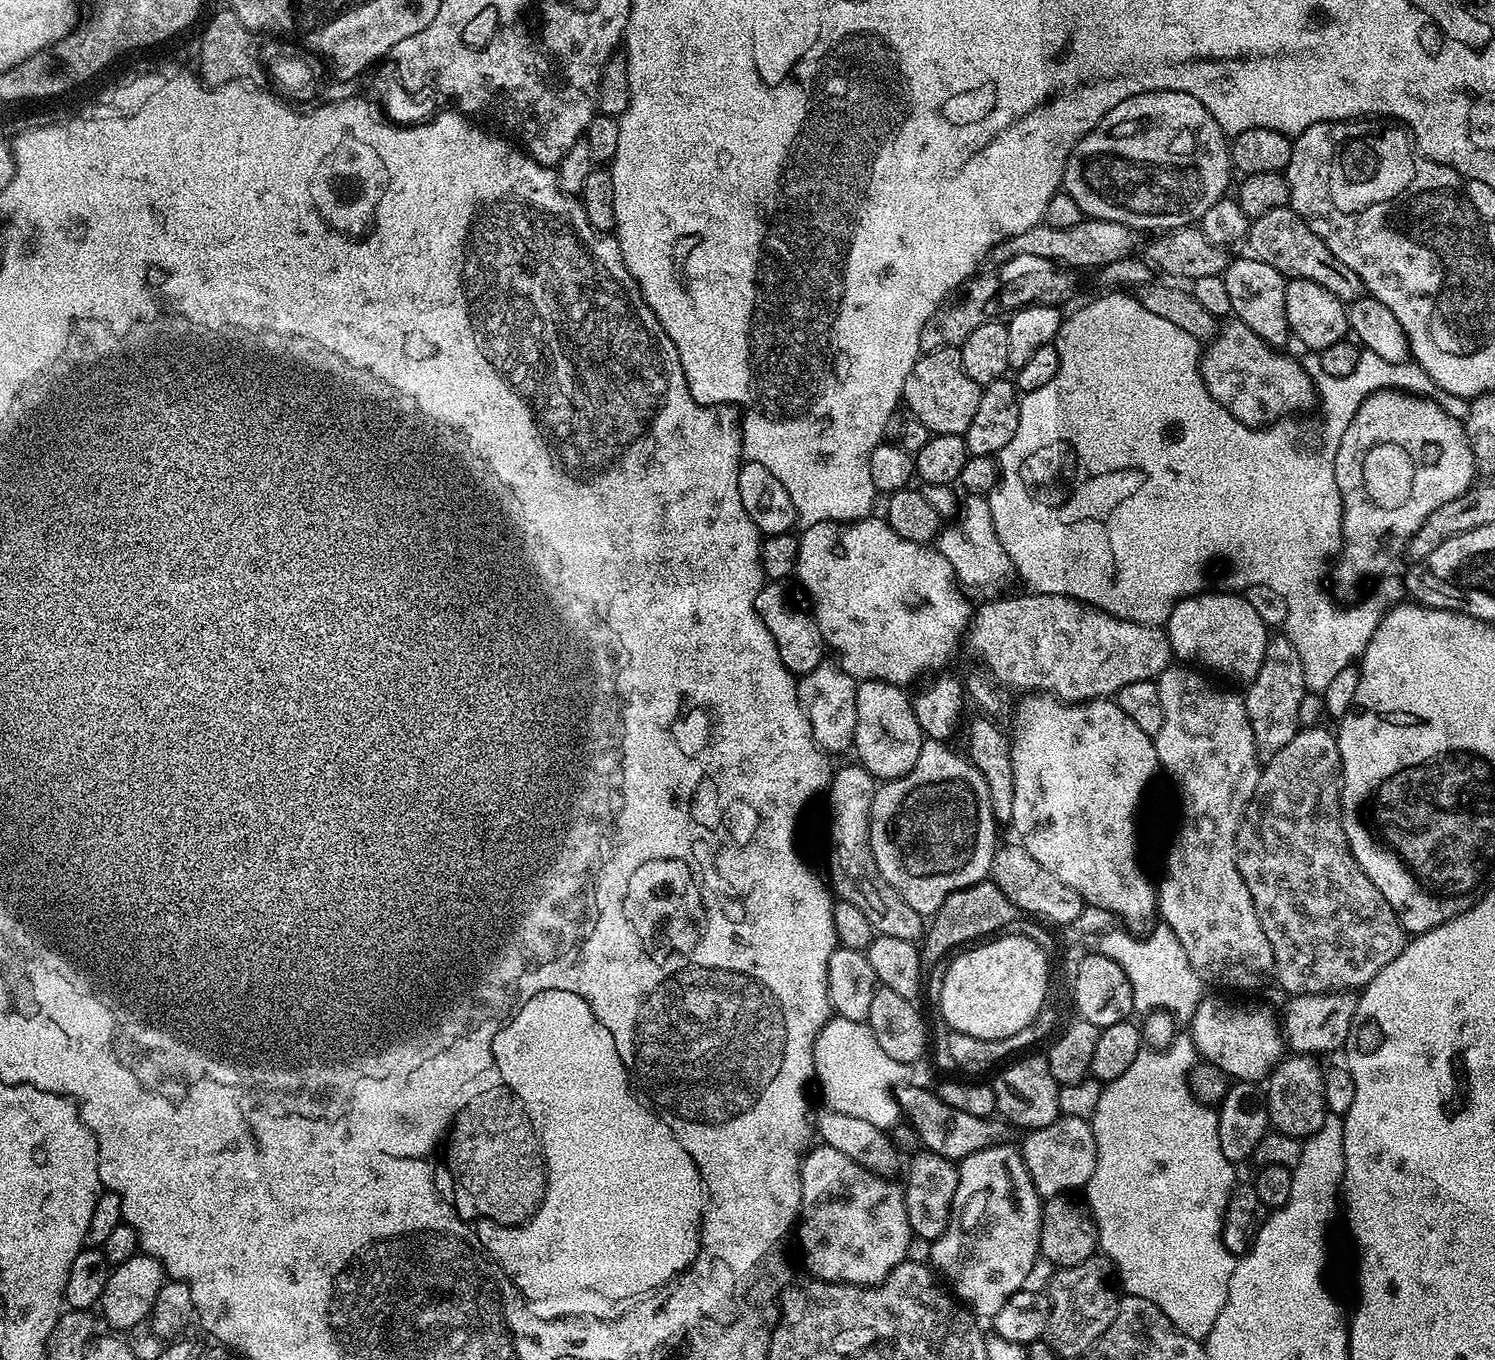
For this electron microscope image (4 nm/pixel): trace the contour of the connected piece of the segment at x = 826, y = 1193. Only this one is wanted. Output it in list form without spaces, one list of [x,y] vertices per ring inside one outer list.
[[[816,1146],[800,1161],[800,1214],[794,1228],[794,1236],[800,1239],[800,1252],[808,1267],[809,1277],[831,1284],[877,1286],[909,1259],[908,1247],[914,1243],[912,1227],[906,1218],[906,1202],[903,1187],[896,1180],[874,1174],[858,1162],[838,1154],[838,1150]]]

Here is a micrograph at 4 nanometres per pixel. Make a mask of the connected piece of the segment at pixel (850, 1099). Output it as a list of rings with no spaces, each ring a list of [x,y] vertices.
[[[841,1016],[828,1019],[812,1042],[812,1057],[816,1067],[814,1080],[817,1085],[820,1083],[820,1092],[824,1095],[823,1103],[827,1107],[838,1110],[842,1114],[850,1114],[854,1118],[863,1118],[865,1122],[885,1130],[892,1130],[896,1119],[898,1121],[901,1119],[902,1113],[894,1095],[894,1089],[898,1083],[896,1075],[902,1072],[901,1065],[896,1064],[894,1058],[890,1058],[890,1054],[882,1050],[882,1046],[878,1046],[867,1023],[854,1022],[850,1018]]]

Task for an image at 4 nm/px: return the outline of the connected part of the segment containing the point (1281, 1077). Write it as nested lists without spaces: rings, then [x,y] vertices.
[[[1291,1055],[1290,1060],[1281,1059],[1271,1070],[1266,1080],[1266,1099],[1268,1101],[1268,1118],[1271,1127],[1284,1136],[1307,1138],[1319,1130],[1326,1115],[1324,1106],[1324,1072],[1315,1064],[1315,1059],[1308,1056]]]

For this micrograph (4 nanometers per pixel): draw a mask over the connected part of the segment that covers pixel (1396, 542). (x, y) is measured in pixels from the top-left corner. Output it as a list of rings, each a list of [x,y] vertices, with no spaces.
[[[1396,390],[1377,392],[1376,395],[1364,400],[1358,414],[1354,414],[1350,426],[1346,426],[1346,434],[1342,434],[1342,442],[1338,442],[1338,454],[1334,458],[1334,478],[1338,482],[1338,490],[1342,494],[1342,506],[1344,507],[1344,548],[1335,561],[1334,576],[1336,572],[1336,584],[1344,592],[1358,587],[1363,580],[1368,580],[1371,576],[1382,575],[1400,555],[1403,557],[1408,543],[1412,540],[1412,535],[1420,529],[1422,522],[1426,522],[1426,518],[1430,518],[1430,514],[1434,514],[1438,506],[1446,506],[1446,502],[1454,502],[1456,498],[1467,492],[1473,487],[1475,480],[1472,479],[1478,476],[1476,459],[1468,441],[1465,425],[1457,417],[1444,411],[1439,403],[1430,404],[1424,399],[1426,398],[1413,398],[1411,395],[1401,394]]]

